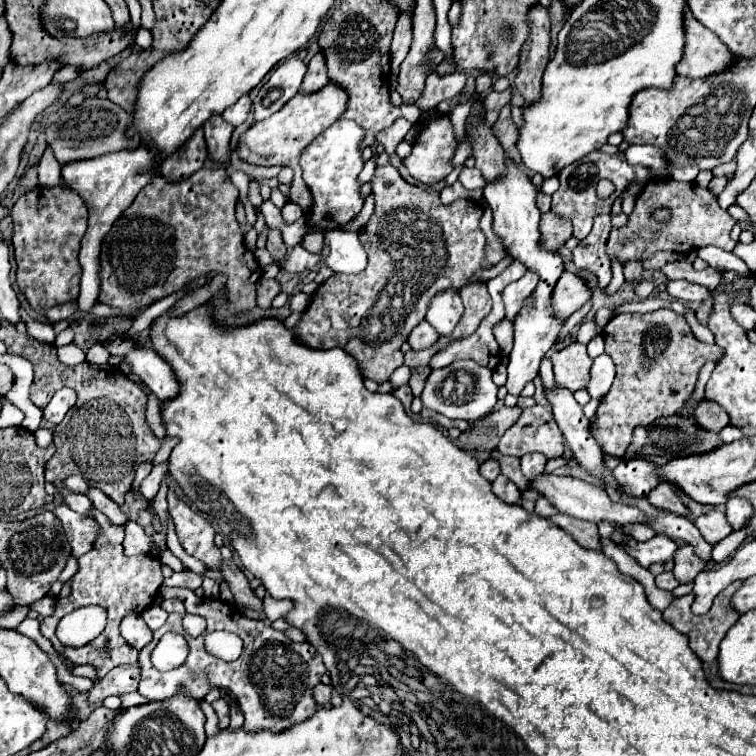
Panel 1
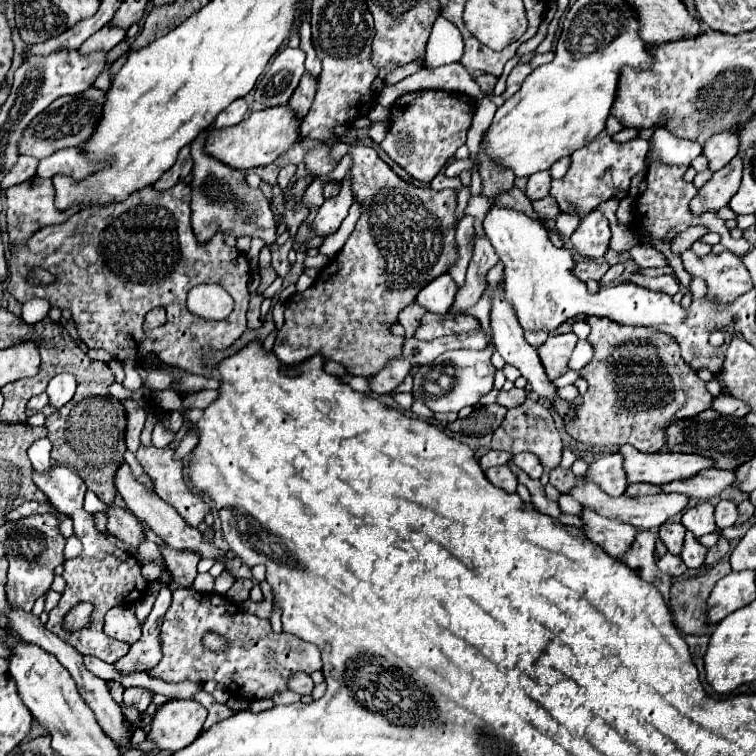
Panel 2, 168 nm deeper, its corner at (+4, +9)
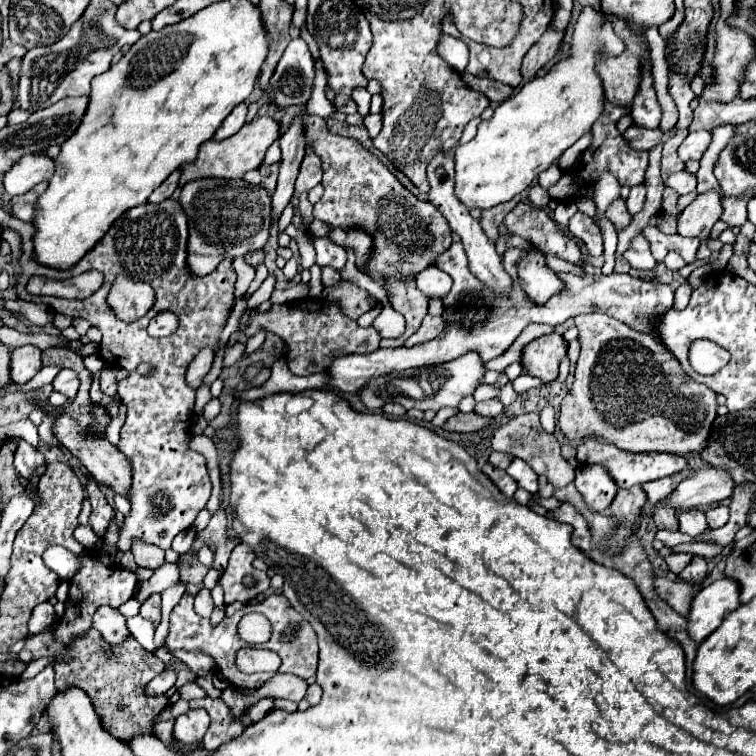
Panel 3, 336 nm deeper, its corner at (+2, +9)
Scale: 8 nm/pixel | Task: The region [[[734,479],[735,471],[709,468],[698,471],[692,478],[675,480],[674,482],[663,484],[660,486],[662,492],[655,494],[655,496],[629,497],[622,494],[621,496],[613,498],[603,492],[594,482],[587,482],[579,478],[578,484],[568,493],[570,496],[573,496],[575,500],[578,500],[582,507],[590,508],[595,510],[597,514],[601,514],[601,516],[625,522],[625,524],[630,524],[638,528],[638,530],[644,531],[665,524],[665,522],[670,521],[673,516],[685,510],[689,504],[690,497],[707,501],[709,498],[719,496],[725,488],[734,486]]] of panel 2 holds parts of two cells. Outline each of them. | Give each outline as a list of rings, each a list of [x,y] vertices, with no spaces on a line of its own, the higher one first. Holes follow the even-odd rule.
[[[709,468],[698,471],[692,478],[675,480],[660,486],[666,493],[688,495],[697,500],[707,501],[719,496],[729,486],[734,486],[735,471]]]
[[[582,478],[578,479],[578,484],[568,493],[570,496],[573,496],[575,500],[578,500],[582,507],[595,510],[597,514],[601,514],[601,516],[613,518],[617,521],[625,522],[625,524],[635,526],[635,528],[641,531],[650,530],[650,528],[661,526],[661,524],[670,521],[673,516],[685,510],[690,500],[688,495],[666,493],[663,491],[655,494],[655,496],[629,497],[622,494],[621,496],[613,498],[603,492],[594,482],[587,482],[586,480],[582,480]]]

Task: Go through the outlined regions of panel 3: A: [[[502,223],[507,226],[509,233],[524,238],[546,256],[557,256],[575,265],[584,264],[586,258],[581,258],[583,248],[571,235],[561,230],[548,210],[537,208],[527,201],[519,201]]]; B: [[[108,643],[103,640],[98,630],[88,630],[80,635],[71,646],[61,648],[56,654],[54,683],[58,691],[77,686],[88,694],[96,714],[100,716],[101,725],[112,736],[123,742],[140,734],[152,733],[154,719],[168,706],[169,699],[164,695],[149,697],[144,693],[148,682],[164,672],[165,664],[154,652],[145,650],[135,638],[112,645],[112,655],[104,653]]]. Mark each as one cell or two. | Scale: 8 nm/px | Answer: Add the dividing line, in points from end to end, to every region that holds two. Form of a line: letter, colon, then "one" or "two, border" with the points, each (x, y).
A: one
B: one

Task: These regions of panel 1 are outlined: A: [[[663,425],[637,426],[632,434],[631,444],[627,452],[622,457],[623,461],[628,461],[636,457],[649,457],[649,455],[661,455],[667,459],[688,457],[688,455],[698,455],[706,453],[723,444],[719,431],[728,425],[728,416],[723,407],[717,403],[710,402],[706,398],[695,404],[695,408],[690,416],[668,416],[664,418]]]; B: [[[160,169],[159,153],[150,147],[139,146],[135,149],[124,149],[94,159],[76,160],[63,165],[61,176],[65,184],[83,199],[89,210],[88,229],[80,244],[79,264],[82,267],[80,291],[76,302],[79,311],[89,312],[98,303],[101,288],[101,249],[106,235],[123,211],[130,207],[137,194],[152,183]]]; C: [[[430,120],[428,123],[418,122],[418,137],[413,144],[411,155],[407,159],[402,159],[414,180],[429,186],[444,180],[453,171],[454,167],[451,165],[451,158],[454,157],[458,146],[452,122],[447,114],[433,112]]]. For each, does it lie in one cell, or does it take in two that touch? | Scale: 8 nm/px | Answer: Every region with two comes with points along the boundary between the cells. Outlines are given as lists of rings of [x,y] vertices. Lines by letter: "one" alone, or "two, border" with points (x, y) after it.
A: two, border (690, 416), (699, 427), (718, 434)
B: one
C: one

